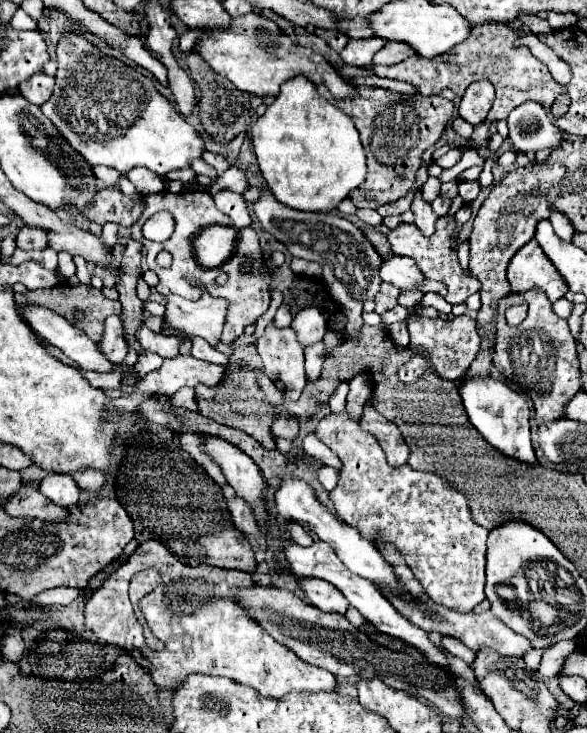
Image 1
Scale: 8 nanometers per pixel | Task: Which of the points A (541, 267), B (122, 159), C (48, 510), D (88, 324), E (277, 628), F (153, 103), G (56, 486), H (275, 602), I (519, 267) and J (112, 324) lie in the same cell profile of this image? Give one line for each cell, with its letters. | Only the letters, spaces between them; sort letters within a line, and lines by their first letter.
A I
B F
C
D
E H
G
J

